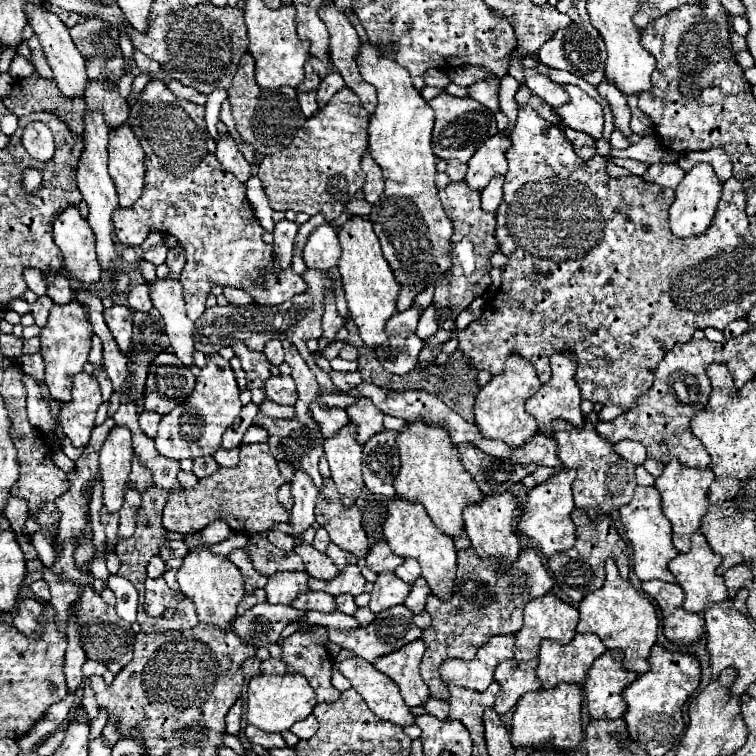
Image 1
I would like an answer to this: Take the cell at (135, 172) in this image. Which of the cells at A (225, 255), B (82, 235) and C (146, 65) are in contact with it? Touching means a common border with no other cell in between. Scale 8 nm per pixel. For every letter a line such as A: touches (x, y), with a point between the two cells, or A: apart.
A: touches (143, 165)
B: apart
C: apart

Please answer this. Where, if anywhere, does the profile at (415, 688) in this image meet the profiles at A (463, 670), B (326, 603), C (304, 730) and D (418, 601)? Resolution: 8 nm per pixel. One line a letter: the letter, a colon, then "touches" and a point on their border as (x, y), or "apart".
A: apart
B: apart
C: apart
D: apart

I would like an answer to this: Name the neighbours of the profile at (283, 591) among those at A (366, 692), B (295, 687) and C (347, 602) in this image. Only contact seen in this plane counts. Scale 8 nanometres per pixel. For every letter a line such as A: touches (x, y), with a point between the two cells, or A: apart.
A: apart
B: apart
C: apart

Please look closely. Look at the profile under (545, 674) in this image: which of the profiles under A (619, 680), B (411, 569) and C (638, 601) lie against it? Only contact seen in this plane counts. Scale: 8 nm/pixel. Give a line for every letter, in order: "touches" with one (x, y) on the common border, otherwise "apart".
A: touches (591, 665)
B: apart
C: touches (595, 635)

